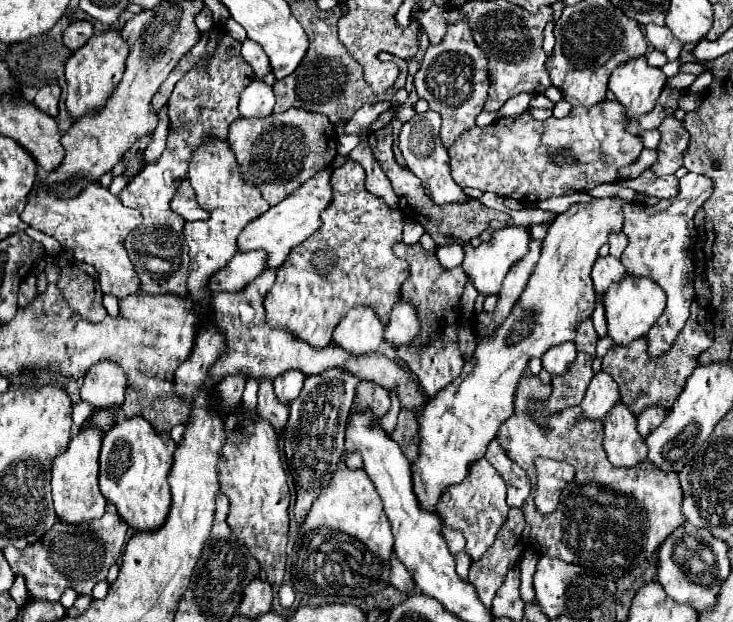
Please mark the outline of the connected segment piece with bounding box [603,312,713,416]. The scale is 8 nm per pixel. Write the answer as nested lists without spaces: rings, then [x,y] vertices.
[[[697,312],[693,316],[689,316],[685,328],[679,332],[671,350],[665,356],[661,356],[659,360],[649,360],[645,338],[635,340],[635,344],[631,344],[631,348],[611,346],[611,350],[603,356],[603,372],[607,372],[617,382],[621,402],[635,416],[641,414],[647,406],[653,406],[653,404],[671,408],[673,402],[677,400],[677,396],[681,394],[681,390],[685,386],[685,380],[691,376],[695,366],[699,364],[697,362],[699,354],[705,352],[713,344],[713,322],[709,318],[705,318],[705,330],[703,330],[697,316],[699,316]]]

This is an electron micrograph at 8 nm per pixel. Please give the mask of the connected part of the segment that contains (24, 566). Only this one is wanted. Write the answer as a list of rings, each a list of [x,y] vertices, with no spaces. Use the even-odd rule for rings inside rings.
[[[107,504],[103,518],[79,524],[65,524],[57,520],[53,528],[35,544],[17,550],[15,546],[5,546],[1,552],[9,562],[15,576],[23,576],[27,584],[27,594],[33,600],[57,602],[65,588],[73,588],[77,594],[91,594],[93,586],[107,578],[111,564],[123,554],[127,526],[119,520],[113,504]]]

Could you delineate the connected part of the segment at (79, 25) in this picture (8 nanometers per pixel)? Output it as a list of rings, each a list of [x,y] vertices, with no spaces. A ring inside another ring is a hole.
[[[87,20],[71,22],[63,32],[63,44],[69,50],[79,50],[93,36],[93,24]]]

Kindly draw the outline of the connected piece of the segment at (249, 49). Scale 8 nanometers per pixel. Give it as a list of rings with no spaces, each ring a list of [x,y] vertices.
[[[247,38],[247,40],[243,42],[243,46],[241,46],[241,54],[243,54],[243,58],[251,64],[253,74],[255,74],[257,80],[263,80],[263,76],[271,72],[271,66],[269,66],[269,60],[267,60],[265,52],[263,52],[253,40]]]

